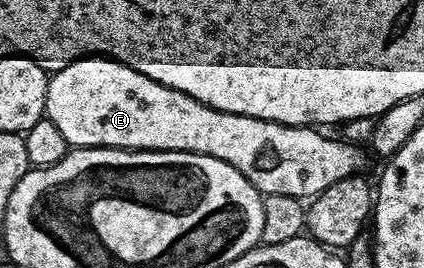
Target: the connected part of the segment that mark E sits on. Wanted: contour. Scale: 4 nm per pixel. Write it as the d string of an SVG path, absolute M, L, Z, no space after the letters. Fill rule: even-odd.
M90 55L77 59L71 65L52 72L47 85L45 118L55 121L59 133L67 137L70 148L75 147L123 147L130 151L186 151L227 161L262 196L283 193L283 197L312 200L337 181L356 176L365 170L365 155L360 146L347 143L340 137L324 139L316 126L292 127L275 121L263 121L259 117L243 117L239 113L223 113L187 97L179 89L159 85L143 73L131 69L118 59Z

